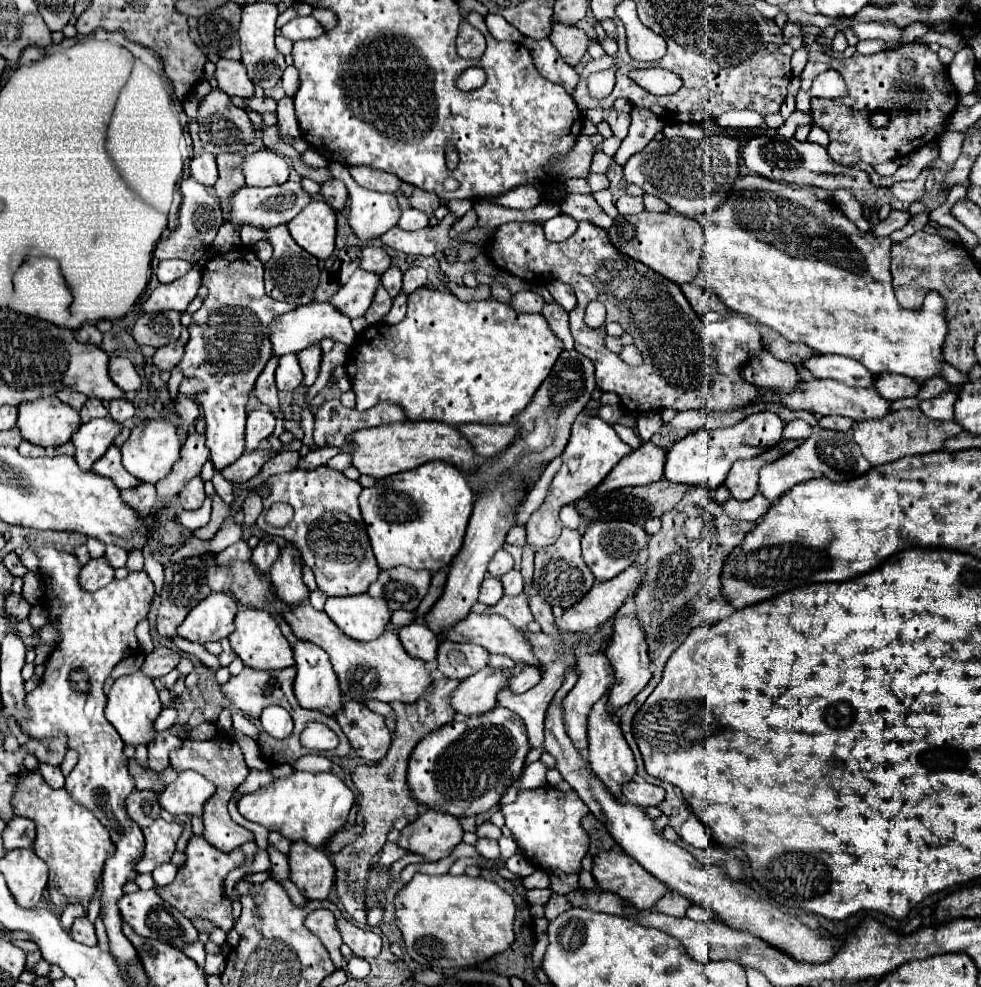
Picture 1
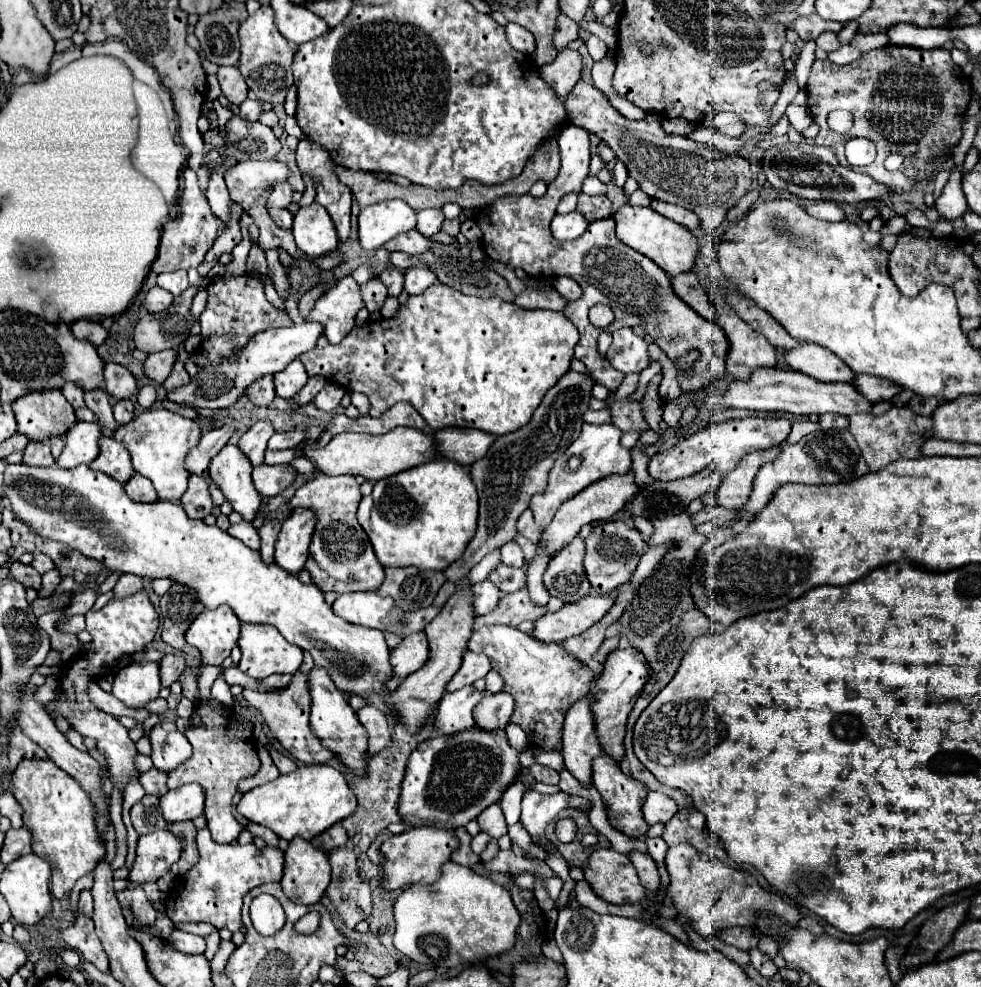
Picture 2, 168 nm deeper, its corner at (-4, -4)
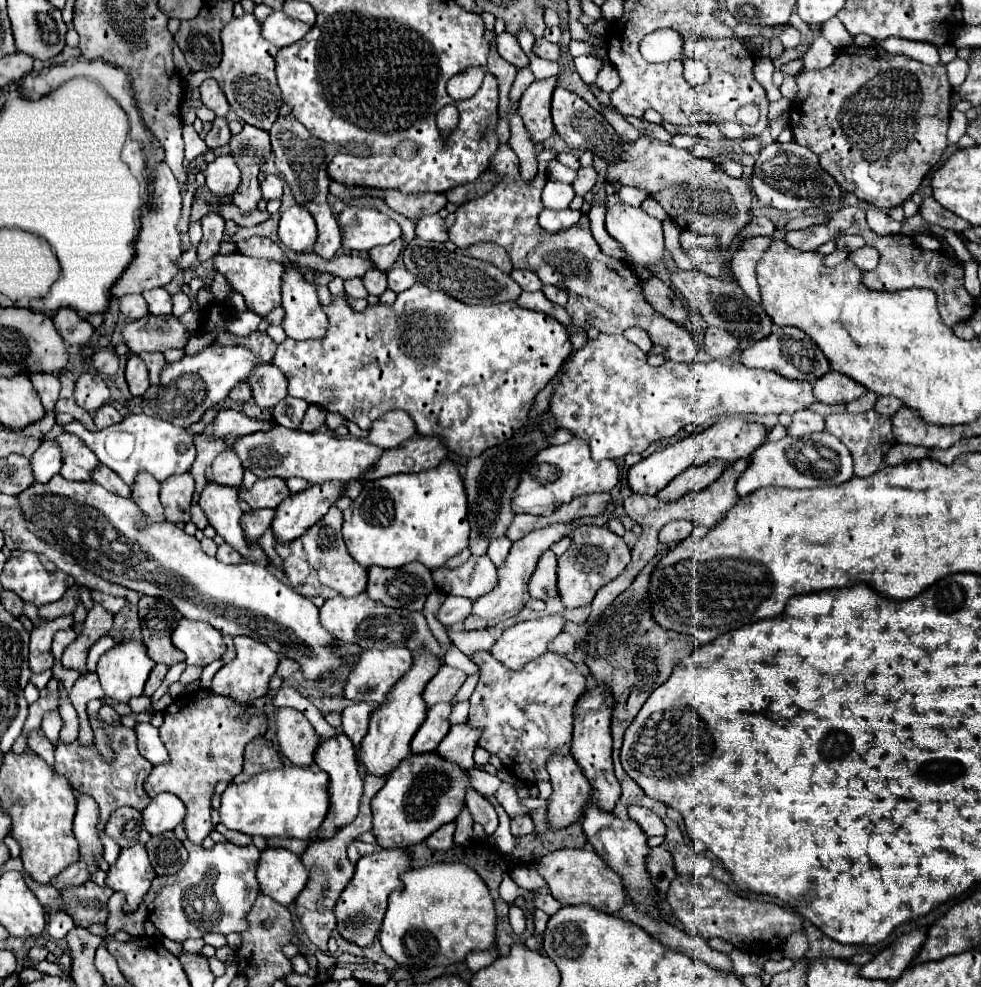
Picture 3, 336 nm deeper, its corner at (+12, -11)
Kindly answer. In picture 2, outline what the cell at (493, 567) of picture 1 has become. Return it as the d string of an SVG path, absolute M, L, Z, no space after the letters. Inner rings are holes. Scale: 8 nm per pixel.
M510 541L502 547L502 563L510 565L510 567L522 567L524 565L522 549L514 541Z

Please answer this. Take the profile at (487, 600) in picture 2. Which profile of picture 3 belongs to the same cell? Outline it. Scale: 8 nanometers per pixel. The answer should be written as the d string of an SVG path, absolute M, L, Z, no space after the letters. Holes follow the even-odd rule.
M446 596L444 604L438 608L436 618L442 626L452 626L462 622L472 610L472 600L462 596Z

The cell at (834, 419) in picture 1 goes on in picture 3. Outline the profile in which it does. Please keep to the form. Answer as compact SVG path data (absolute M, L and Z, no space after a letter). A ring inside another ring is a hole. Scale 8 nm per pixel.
M798 410L792 414L792 424L788 426L788 434L806 436L812 432L824 432L824 418L810 410Z

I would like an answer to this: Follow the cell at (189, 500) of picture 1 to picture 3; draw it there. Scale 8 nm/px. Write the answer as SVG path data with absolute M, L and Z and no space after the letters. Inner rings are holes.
M184 472L180 476L176 474L162 482L160 500L168 522L184 524L190 520L192 494L194 494L194 478L190 472Z

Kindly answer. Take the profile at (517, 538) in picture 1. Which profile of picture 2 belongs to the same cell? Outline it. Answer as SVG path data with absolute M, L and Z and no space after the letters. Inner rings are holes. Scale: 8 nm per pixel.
M526 509L526 511L520 515L520 519L518 519L518 533L524 535L526 539L530 539L532 543L538 541L540 533L538 533L538 527L536 527L536 523L534 523L534 517L532 517L532 511L530 511L530 509Z

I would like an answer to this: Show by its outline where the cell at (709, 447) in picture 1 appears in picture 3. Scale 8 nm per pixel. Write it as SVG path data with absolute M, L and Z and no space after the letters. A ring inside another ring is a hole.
M724 418L716 424L712 424L708 430L698 432L698 434L690 434L684 440L680 440L660 452L654 452L652 456L634 464L628 470L628 484L630 484L632 492L654 496L664 486L668 486L668 482L672 478L676 478L680 472L684 472L686 468L690 468L694 464L706 464L712 458L722 458L728 462L734 462L738 458L748 458L766 440L766 434L768 434L768 430L762 424L746 422L742 418Z

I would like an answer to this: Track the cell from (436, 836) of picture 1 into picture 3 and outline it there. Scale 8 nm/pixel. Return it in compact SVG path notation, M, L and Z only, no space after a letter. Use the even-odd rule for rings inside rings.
M376 850L370 856L364 856L358 860L356 864L356 872L352 876L352 882L348 884L348 888L342 890L338 902L336 902L336 930L342 938L346 938L348 942L360 946L360 948L368 948L374 944L376 936L380 934L380 926L386 914L386 902L390 892L400 890L402 882L400 882L400 874L406 872L410 868L410 858L404 850Z

